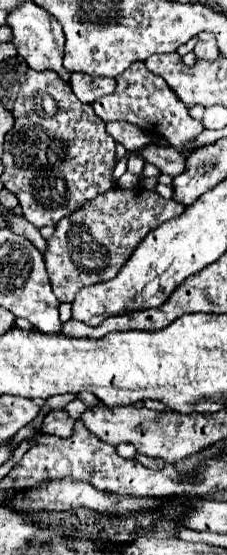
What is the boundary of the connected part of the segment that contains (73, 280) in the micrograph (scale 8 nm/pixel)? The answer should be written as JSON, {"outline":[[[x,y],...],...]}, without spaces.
{"outline":[[[143,185],[133,189],[115,187],[103,195],[97,195],[97,199],[87,201],[73,215],[61,219],[55,227],[55,235],[49,239],[45,263],[53,293],[59,297],[59,301],[73,303],[75,295],[83,287],[113,279],[133,255],[137,245],[147,237],[147,233],[161,223],[179,217],[183,211],[183,203],[175,199],[167,201]]]}

